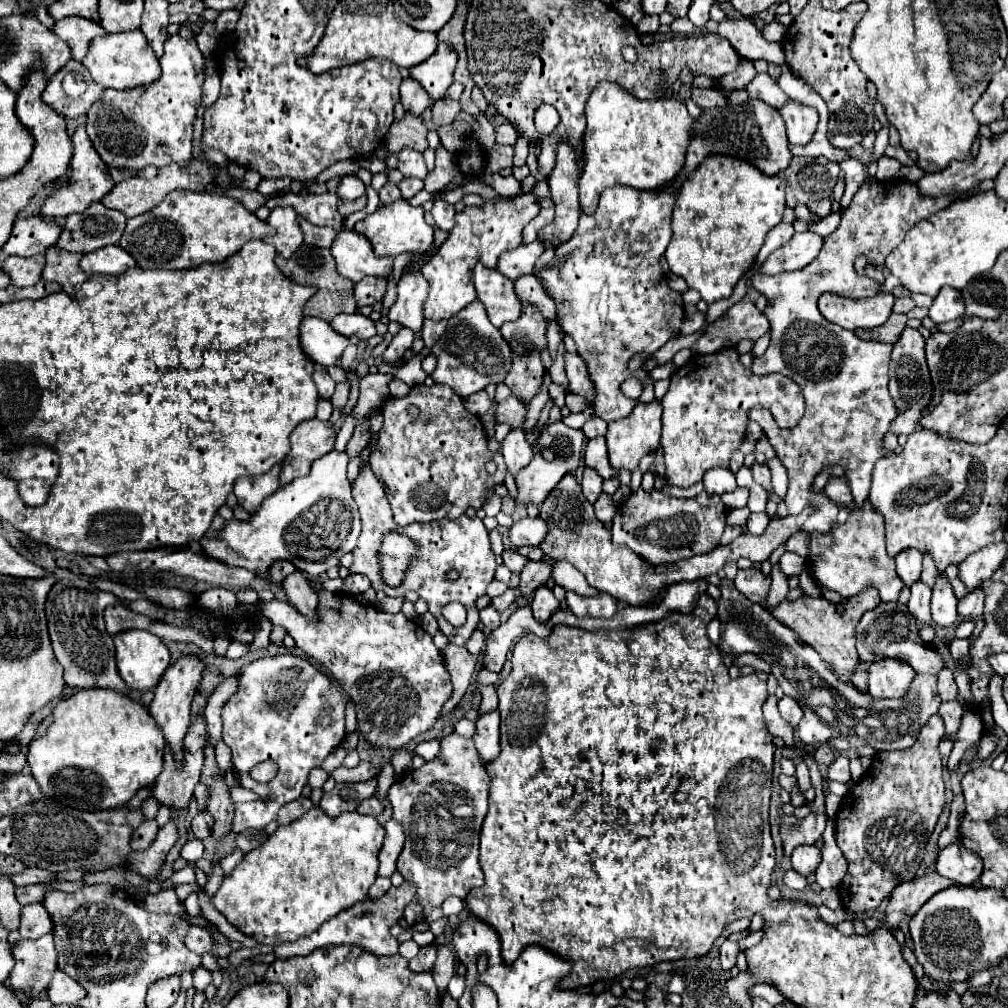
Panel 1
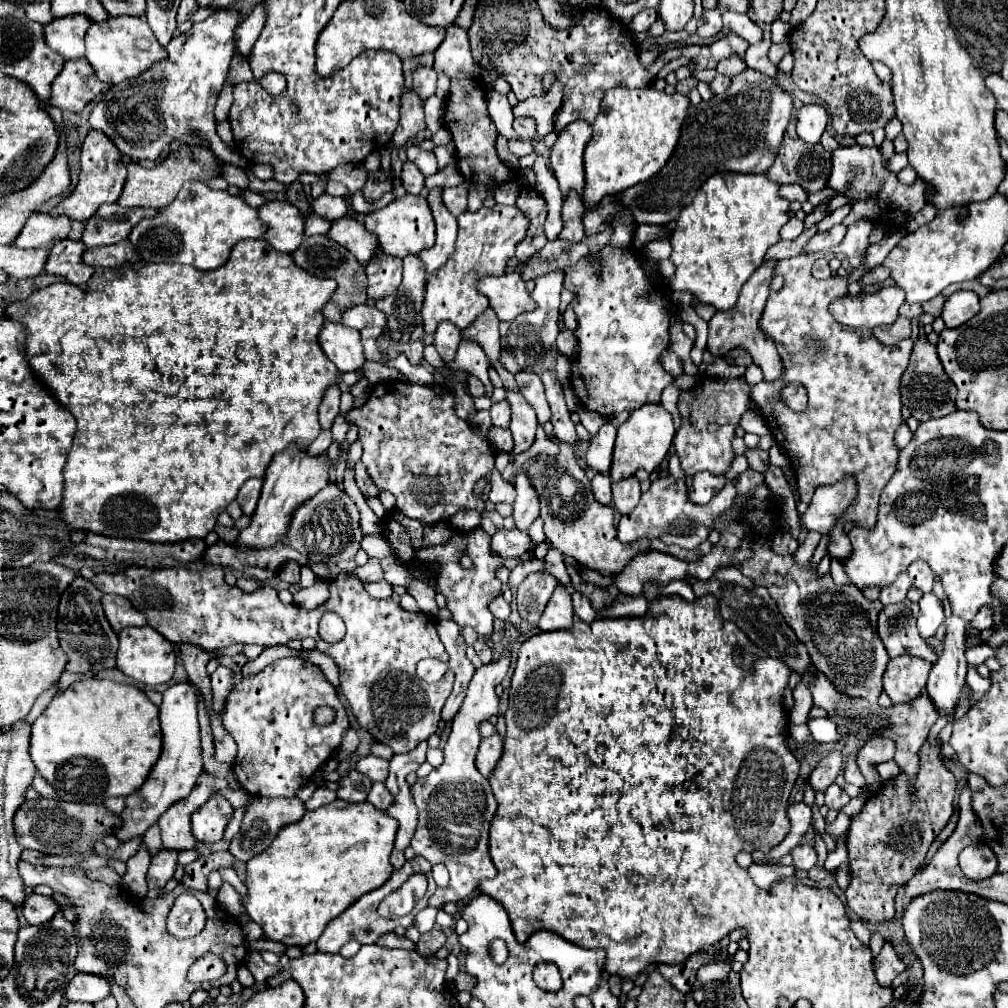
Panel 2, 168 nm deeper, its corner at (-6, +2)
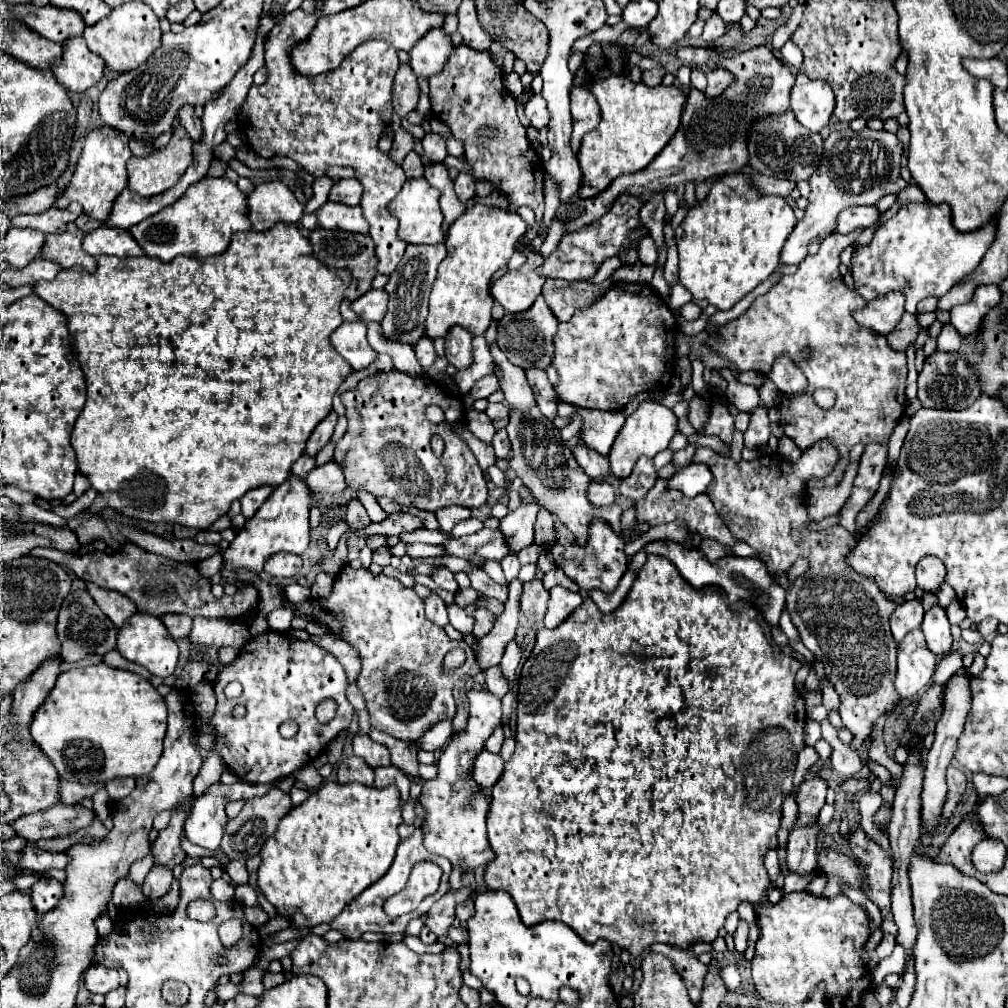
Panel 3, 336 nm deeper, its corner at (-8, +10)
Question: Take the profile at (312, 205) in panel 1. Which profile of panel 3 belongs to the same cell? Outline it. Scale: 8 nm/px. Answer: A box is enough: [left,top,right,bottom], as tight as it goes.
[328,178,362,206]

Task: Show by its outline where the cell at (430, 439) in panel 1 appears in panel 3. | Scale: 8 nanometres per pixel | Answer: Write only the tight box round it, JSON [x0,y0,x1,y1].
[334,370,488,512]

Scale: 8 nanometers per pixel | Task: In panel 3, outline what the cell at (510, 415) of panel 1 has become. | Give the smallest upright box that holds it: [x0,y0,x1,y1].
[486,404,510,430]

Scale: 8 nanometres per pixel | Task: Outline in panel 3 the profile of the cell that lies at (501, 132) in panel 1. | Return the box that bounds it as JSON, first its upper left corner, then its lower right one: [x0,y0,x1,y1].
[524,94,550,130]

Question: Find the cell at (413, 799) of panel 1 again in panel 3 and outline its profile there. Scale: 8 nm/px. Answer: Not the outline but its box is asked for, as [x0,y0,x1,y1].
[418,686,502,872]

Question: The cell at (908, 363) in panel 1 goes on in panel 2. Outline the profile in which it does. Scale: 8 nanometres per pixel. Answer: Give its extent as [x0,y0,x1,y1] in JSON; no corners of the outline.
[902,338,956,422]

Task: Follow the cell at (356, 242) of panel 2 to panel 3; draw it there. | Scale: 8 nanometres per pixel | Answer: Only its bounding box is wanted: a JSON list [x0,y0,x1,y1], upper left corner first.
[316,202,368,232]

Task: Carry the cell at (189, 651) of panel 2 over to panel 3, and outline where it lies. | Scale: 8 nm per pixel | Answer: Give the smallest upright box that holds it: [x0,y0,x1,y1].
[160,616,192,640]

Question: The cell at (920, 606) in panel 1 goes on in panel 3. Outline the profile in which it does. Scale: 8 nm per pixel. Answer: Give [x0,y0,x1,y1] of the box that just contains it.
[922,604,952,656]

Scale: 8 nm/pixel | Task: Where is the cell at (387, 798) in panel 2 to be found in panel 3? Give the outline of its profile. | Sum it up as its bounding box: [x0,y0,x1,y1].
[374,766,410,800]

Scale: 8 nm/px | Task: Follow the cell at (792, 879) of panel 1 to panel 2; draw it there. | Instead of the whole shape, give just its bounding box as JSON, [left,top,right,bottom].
[748,863,794,889]

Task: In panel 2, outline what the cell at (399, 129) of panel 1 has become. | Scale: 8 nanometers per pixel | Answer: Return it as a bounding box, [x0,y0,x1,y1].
[392,88,424,146]

